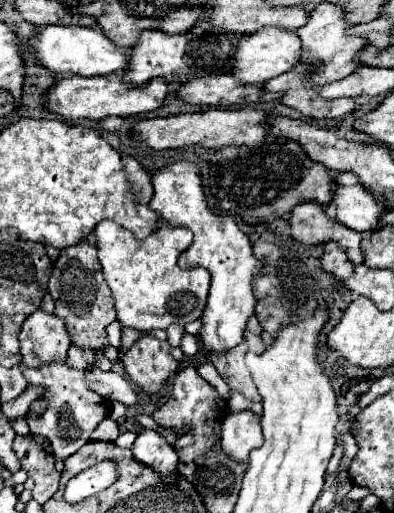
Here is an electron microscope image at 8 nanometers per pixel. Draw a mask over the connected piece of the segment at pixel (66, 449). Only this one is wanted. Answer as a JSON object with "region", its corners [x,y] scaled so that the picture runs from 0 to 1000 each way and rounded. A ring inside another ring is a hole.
{"region":[[[58,706],[48,710],[48,717],[58,721],[58,733],[69,737],[74,749],[114,749],[114,764],[104,772],[104,780],[119,788],[114,803],[99,811],[63,811],[79,842],[99,842],[104,850],[114,850],[135,873],[135,885],[145,897],[165,897],[180,885],[190,885],[216,862],[226,862],[231,842],[246,834],[246,827],[256,819],[272,815],[272,780],[261,772],[251,772],[246,764],[226,760],[216,749],[216,721],[185,717],[170,706],[129,706],[129,710],[109,710],[94,717],[74,717]]]}

